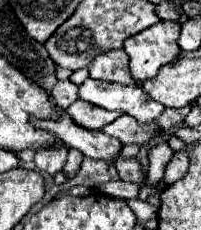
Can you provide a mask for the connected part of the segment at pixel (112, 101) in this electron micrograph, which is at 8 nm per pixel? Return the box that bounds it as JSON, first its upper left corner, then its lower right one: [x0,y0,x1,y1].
[80,78,166,124]

